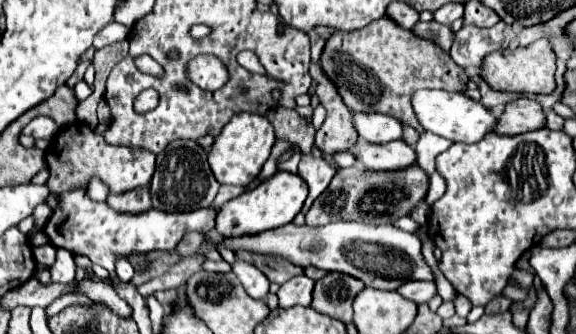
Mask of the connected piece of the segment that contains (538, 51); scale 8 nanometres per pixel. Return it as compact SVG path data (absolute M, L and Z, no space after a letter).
M537 40L529 46L519 46L515 50L497 50L487 54L481 64L481 78L493 90L521 92L521 94L549 94L555 88L555 54L545 40Z

